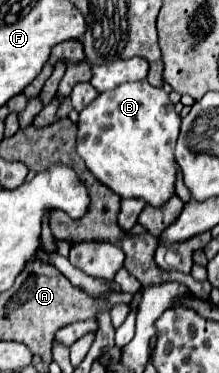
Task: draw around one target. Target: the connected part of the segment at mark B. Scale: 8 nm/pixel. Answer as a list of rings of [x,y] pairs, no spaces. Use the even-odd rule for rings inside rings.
[[[147,80],[125,82],[99,94],[79,112],[77,154],[99,182],[121,198],[145,198],[147,204],[161,206],[175,192],[173,148],[179,124],[181,118],[163,88],[151,86]]]

